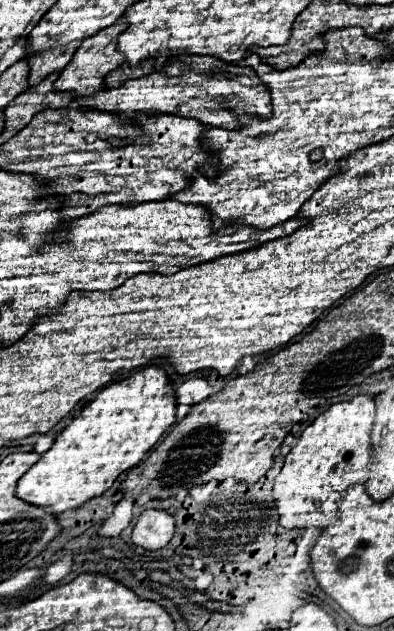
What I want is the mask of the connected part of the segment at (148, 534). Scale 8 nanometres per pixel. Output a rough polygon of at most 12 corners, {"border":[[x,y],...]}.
{"border":[[146,510],[132,530],[132,542],[148,552],[164,548],[174,516]]}

